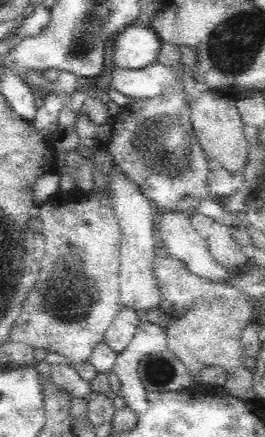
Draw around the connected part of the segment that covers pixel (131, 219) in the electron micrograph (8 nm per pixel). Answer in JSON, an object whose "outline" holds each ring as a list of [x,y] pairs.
{"outline":[[[116,169],[110,177],[111,193],[114,196],[114,211],[120,225],[120,272],[119,293],[124,307],[137,310],[159,308],[161,292],[154,275],[154,257],[158,244],[158,215],[140,187],[132,182],[122,171]]]}

